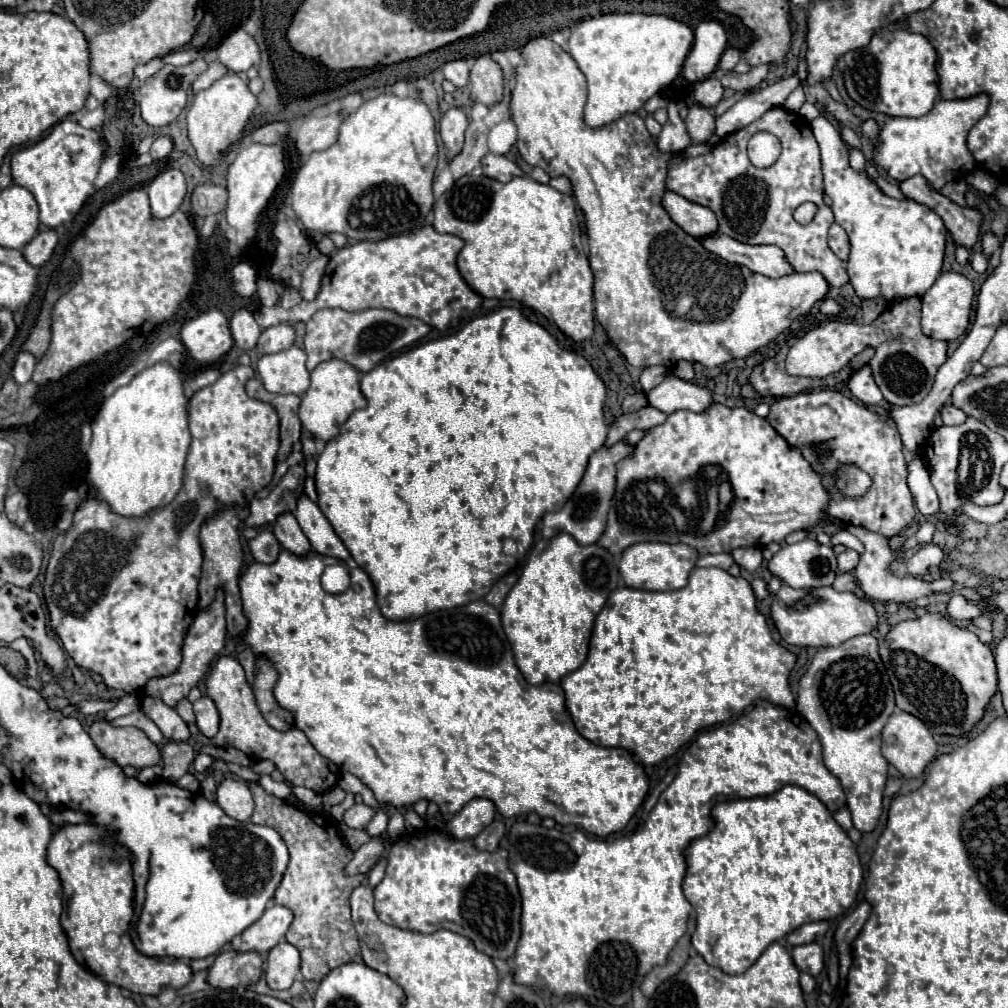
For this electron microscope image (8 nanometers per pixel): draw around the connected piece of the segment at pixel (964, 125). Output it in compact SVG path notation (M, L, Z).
M987 94L967 100L937 100L933 110L921 118L889 118L879 128L879 144L875 146L873 162L895 182L921 174L933 190L941 190L947 182L951 182L947 178L953 178L955 174L963 172L965 178L977 166L975 158L967 150L967 134L971 126L985 116L987 104Z

